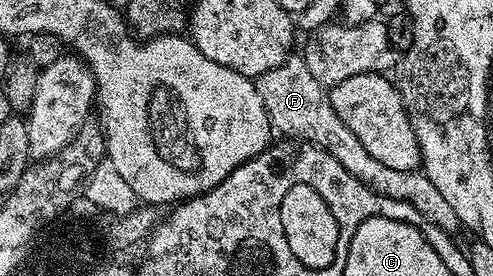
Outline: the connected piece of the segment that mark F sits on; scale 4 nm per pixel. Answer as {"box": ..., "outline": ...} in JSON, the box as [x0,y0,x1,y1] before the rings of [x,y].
{"box":[255,54,462,234],"outline":[[[297,54],[290,55],[289,59],[275,66],[275,70],[267,70],[267,74],[256,77],[255,83],[259,98],[263,98],[263,106],[269,115],[269,123],[276,131],[278,128],[282,132],[282,137],[314,144],[327,150],[327,154],[339,158],[343,167],[355,174],[355,178],[359,178],[359,182],[366,184],[372,192],[378,192],[387,198],[406,200],[411,206],[415,206],[415,210],[419,210],[419,214],[423,214],[423,218],[435,222],[444,232],[453,234],[456,233],[456,228],[462,227],[460,218],[455,214],[455,210],[451,210],[447,198],[439,194],[435,182],[431,182],[431,178],[427,178],[424,171],[391,170],[391,166],[375,162],[375,158],[371,158],[367,150],[363,150],[359,138],[355,138],[355,134],[351,134],[351,130],[343,126],[339,114],[335,114],[328,91],[316,80],[314,74],[311,74],[302,57],[297,57]]]}

